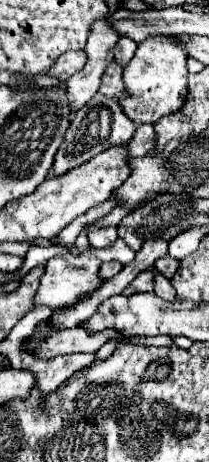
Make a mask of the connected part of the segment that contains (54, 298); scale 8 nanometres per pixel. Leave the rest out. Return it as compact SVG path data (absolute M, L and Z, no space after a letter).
M91 251L80 256L50 258L36 292L36 304L48 304L52 310L58 310L78 296L96 290L100 284L99 267L100 260Z

